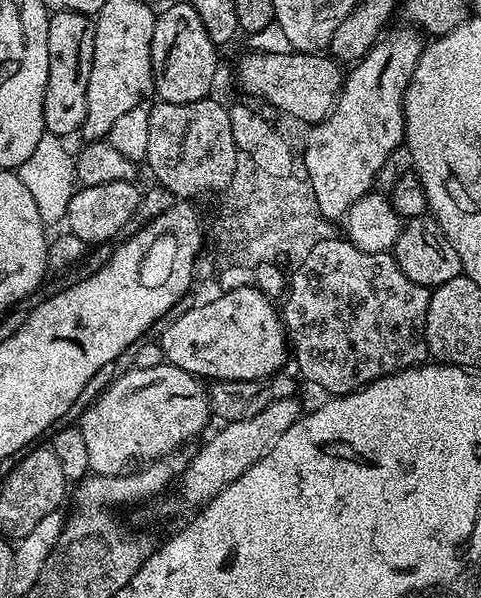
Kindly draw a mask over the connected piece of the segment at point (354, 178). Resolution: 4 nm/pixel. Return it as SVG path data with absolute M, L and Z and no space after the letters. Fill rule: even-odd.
M391 29L385 36L379 37L370 47L370 51L349 67L350 72L348 70L345 75L332 111L321 122L309 127L310 135L306 138L306 151L303 152L302 158L300 154L300 162L306 165L304 177L310 184L310 191L314 194L318 211L321 212L323 219L344 219L352 204L372 190L388 156L395 148L403 145L404 96L412 80L412 72L416 72L416 64L424 49L423 35L417 29L405 29L394 31Z

